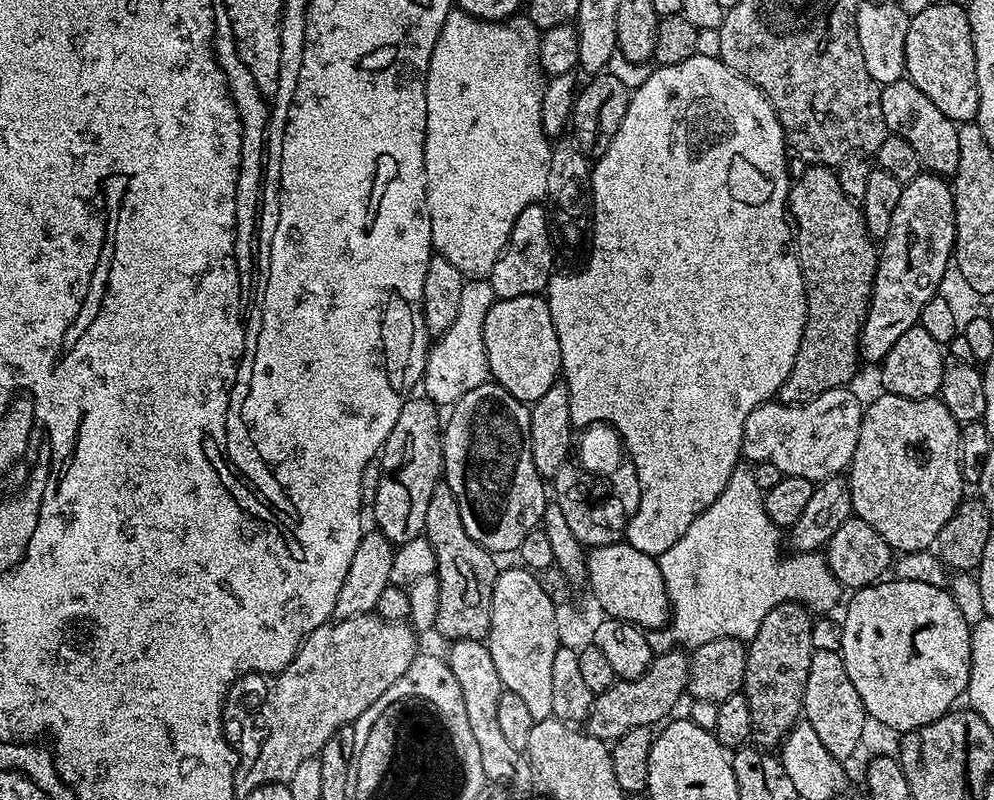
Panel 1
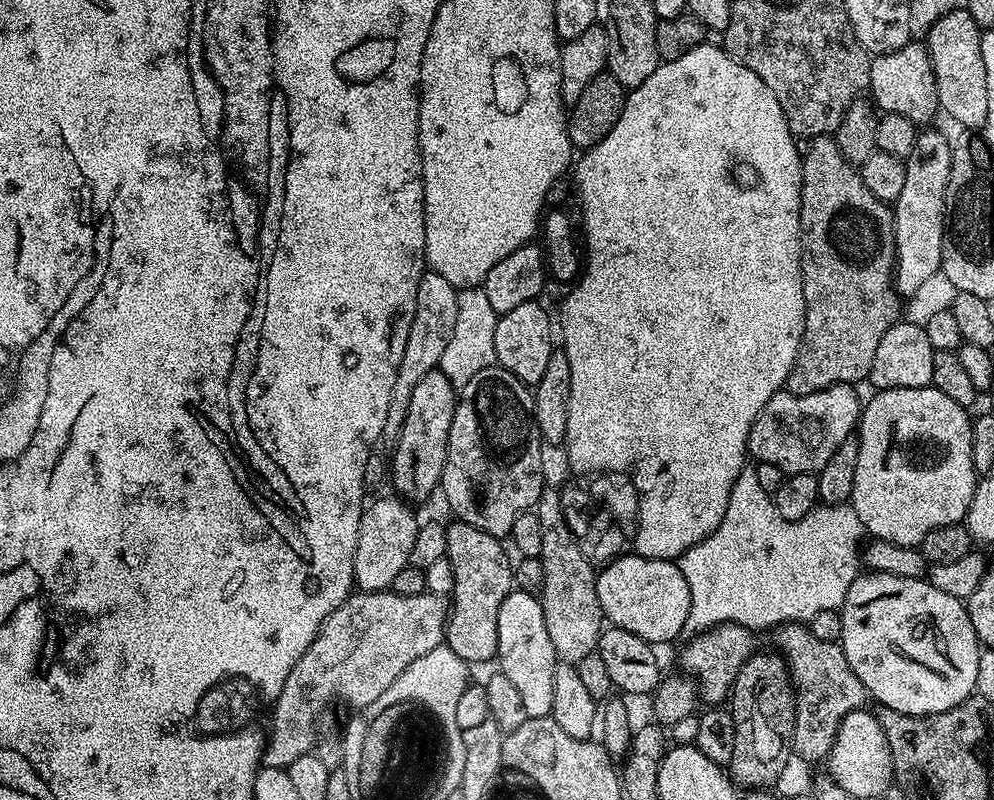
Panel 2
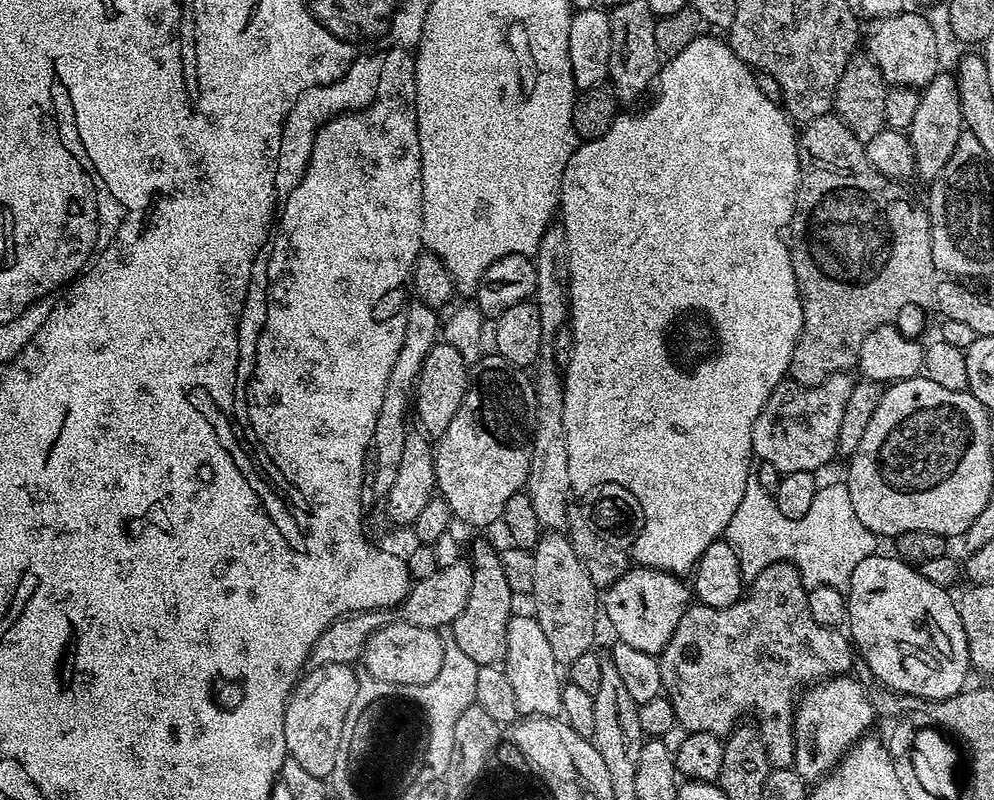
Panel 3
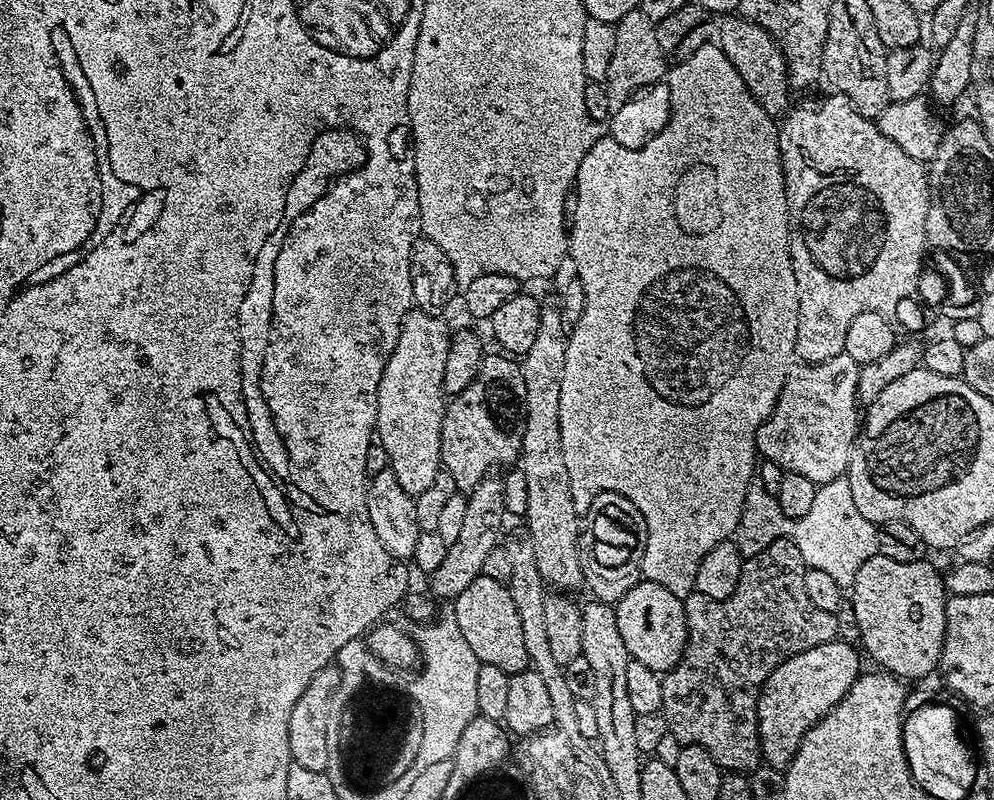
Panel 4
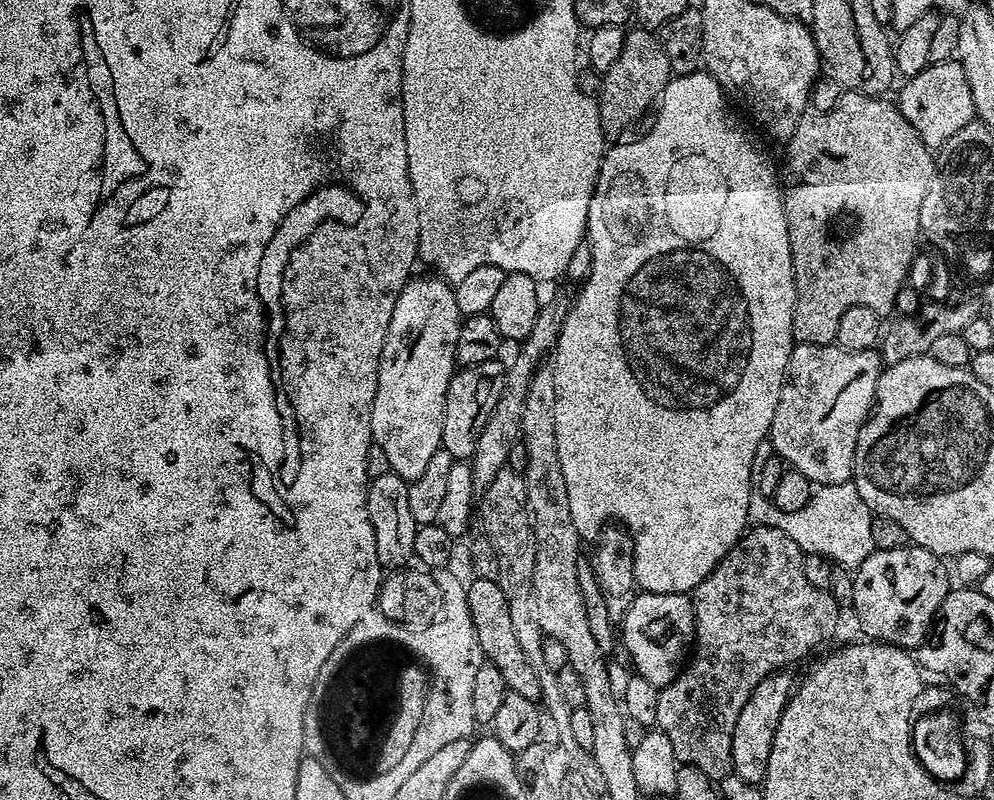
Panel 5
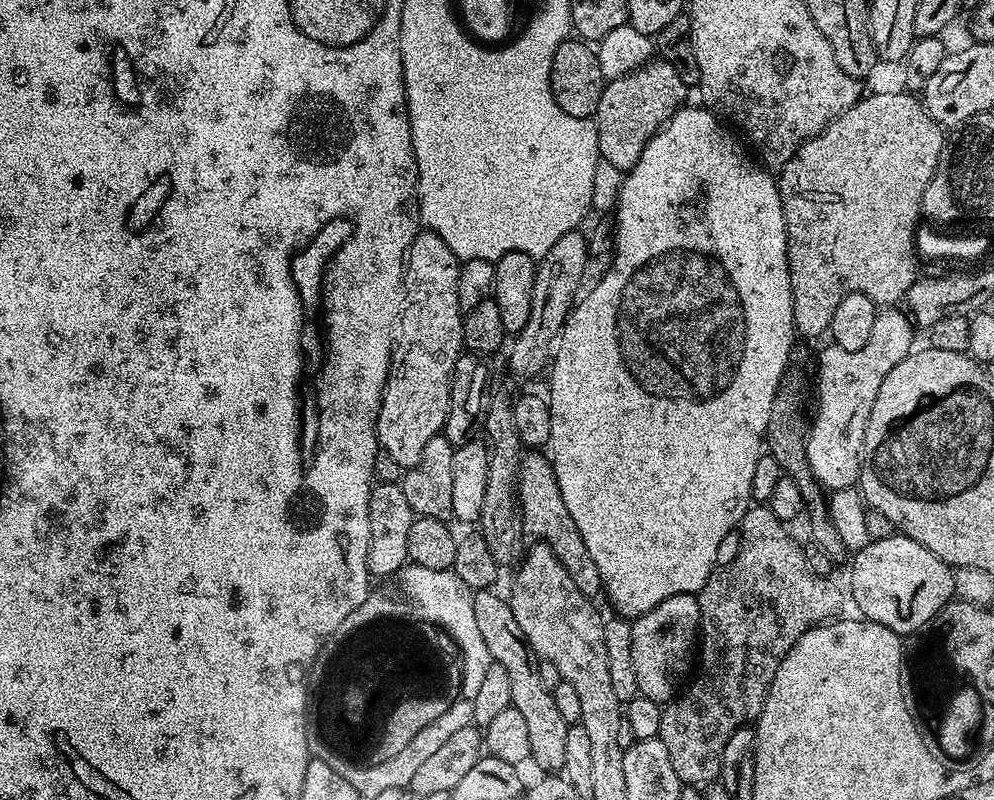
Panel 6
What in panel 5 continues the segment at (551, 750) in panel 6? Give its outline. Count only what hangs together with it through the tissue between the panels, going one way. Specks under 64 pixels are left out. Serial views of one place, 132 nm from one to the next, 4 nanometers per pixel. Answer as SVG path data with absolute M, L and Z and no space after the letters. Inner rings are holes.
M473 579L466 588L466 616L474 622L474 630L478 634L478 642L484 651L487 663L498 666L502 670L502 678L506 678L506 686L514 694L522 694L522 698L539 701L540 690L538 674L530 666L523 650L518 646L517 635L514 634L513 623L510 622L510 611L506 596L499 588L497 581Z

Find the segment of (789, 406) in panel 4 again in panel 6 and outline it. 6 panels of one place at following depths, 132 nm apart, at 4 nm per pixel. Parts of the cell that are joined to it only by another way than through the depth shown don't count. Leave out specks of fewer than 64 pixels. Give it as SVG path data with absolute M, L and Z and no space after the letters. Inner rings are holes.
M884 306L874 318L874 330L870 330L870 338L862 350L842 350L835 346L827 346L820 352L820 365L816 372L820 381L816 384L816 413L811 413L810 427L806 432L804 445L808 455L808 465L812 476L825 490L837 492L843 488L856 488L860 479L860 462L864 450L864 435L870 418L870 410L874 410L874 398L878 398L878 390L882 390L882 382L898 362L902 362L913 351L913 321L907 311L896 306Z

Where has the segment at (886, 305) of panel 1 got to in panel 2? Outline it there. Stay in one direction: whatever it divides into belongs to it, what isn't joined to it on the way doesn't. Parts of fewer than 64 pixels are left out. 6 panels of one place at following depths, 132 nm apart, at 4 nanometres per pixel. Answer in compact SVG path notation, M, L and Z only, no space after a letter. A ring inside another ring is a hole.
M928 130L917 131L914 150L910 150L904 160L906 182L892 208L896 239L894 283L897 293L904 298L914 295L926 278L940 271L946 231L944 203L946 186L950 182L952 146L949 137L944 137L942 133L924 131Z

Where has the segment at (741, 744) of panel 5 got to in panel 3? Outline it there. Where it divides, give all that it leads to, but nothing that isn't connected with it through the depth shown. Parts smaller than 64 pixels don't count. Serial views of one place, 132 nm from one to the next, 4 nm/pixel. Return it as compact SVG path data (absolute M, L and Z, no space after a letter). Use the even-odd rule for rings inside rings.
M851 674L830 676L809 687L800 704L795 705L792 722L796 773L806 782L816 782L828 775L856 743L863 740L875 718L873 697Z

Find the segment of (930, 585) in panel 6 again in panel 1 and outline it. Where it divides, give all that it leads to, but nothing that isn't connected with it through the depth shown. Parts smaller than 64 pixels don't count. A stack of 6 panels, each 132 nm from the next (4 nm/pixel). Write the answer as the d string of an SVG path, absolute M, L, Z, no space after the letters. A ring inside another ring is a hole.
M885 578L867 588L858 588L851 593L852 601L842 615L842 646L840 657L844 659L846 674L850 674L850 682L854 682L854 690L858 690L858 698L862 698L862 706L869 717L872 716L884 728L893 728L896 734L914 732L916 729L942 718L953 711L956 699L963 697L968 686L968 671L971 670L970 642L972 629L962 618L962 610L954 602L951 591L947 587L926 586L923 582L906 582L895 578Z

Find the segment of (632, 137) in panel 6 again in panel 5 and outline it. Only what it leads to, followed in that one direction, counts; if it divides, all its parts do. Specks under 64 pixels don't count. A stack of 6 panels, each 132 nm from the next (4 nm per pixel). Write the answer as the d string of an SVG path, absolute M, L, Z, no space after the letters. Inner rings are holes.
M643 26L629 27L624 34L622 54L614 61L614 66L602 74L601 88L598 95L600 105L600 125L605 137L616 142L627 128L632 128L659 101L664 87L674 73L666 59L666 50L662 50L660 37L655 31Z

